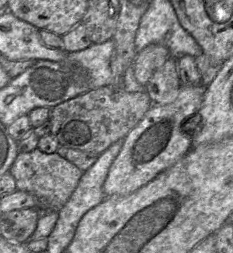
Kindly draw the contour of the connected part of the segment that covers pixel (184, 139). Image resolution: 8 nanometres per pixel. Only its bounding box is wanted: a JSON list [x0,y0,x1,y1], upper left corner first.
[103,84,206,197]

